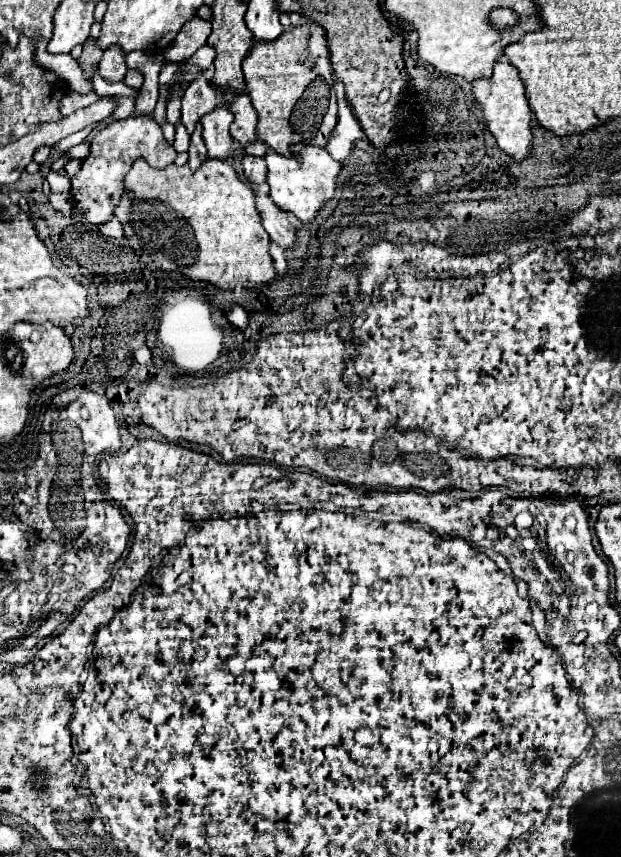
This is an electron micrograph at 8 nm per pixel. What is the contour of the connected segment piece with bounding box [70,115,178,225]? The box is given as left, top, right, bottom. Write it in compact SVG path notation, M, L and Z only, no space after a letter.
M152 115L128 117L122 121L108 123L100 133L92 139L90 155L82 161L82 169L76 177L72 177L72 201L74 207L82 213L84 223L88 225L104 225L114 217L114 209L118 207L122 195L128 191L124 187L124 177L130 171L136 159L146 159L152 167L168 167L176 159L174 147L164 139L160 125Z

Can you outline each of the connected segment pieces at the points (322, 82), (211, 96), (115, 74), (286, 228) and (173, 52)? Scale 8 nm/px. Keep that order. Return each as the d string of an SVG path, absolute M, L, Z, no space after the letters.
M320 25L294 27L272 43L254 41L252 53L244 59L242 69L248 95L258 113L256 135L262 143L284 157L292 157L292 145L298 143L326 147L338 123L338 105L336 93L332 95L332 83L336 83L336 79L328 63L326 31Z
M202 75L188 85L182 99L182 123L190 135L194 127L200 123L200 119L214 107L216 107L216 91L208 85L208 81Z
M110 47L110 49L104 51L98 71L100 71L100 77L108 83L124 81L124 75L126 75L128 67L124 63L124 55L122 55L120 47Z
M256 193L256 205L260 209L262 223L270 239L278 243L284 251L292 249L296 245L296 227L288 221L286 213L278 211L278 207L270 201L270 197L262 197L258 193Z
M196 17L192 23L186 23L178 37L170 43L168 53L164 53L166 63L182 63L188 57L192 57L202 45L206 45L206 39L210 35L210 21L204 21Z

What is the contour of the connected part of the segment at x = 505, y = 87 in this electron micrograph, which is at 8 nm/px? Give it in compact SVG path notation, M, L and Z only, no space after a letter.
M506 59L498 61L494 65L494 75L490 79L480 79L476 83L472 83L474 87L474 97L478 101L478 105L482 107L486 125L490 129L490 133L496 137L498 147L508 153L510 157L514 157L516 161L524 161L530 157L530 149L532 149L532 109L528 105L528 97L526 97L526 87L522 83L522 79L518 77L518 69L514 65L510 65Z

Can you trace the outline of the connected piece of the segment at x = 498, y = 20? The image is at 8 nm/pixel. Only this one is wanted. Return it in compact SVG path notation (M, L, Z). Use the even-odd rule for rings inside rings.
M510 9L496 11L496 13L492 13L490 17L492 17L492 21L496 23L496 27L500 27L500 29L506 29L506 27L516 25L516 15L514 15Z

